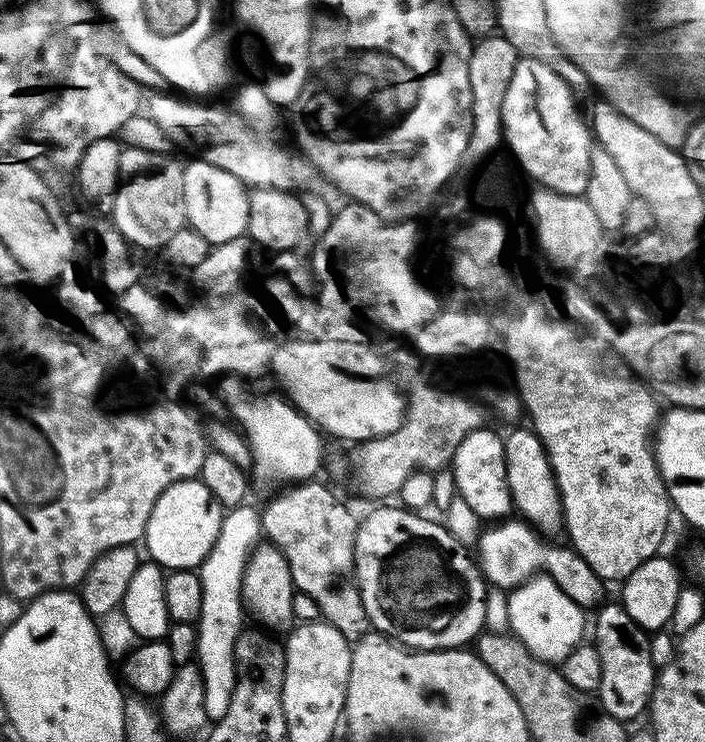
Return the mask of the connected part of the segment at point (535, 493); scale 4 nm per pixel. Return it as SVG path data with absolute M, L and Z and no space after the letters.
M526 430L525 432L512 432L505 437L504 441L504 474L513 509L533 529L541 533L552 532L555 528L557 531L562 524L560 501L544 449L540 447L540 441Z

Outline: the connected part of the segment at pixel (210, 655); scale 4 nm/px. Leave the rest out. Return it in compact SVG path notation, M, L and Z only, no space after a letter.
M245 502L238 508L229 508L223 513L218 538L204 559L198 571L202 582L202 610L198 621L199 631L196 633L197 661L202 671L205 686L205 708L211 719L221 719L231 702L231 694L235 684L234 644L242 631L243 620L246 620L246 609L241 599L243 590L243 572L247 568L248 558L255 551L262 538L260 512L252 509L251 503Z

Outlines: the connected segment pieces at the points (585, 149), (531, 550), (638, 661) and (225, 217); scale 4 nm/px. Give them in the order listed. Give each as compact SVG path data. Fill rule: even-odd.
M517 59L506 96L503 98L502 130L513 156L521 168L535 181L534 184L562 196L583 196L589 176L589 152L594 147L591 129L578 110L576 94L554 70L537 59Z
M508 518L495 526L485 527L488 529L480 536L478 571L491 587L493 584L496 588L504 588L503 590L518 588L533 579L534 574L543 573L540 571L548 568L547 575L556 583L558 590L562 590L562 594L569 596L581 608L595 609L605 599L603 598L605 581L598 579L571 547L554 548L550 544L543 544L539 540L541 537L523 519L512 519Z
M605 603L596 613L594 637L592 643L598 650L602 665L602 682L598 699L605 713L621 722L629 722L635 716L645 715L652 698L652 689L656 686L658 664L652 661L649 637L635 630L632 620L619 603Z
M202 159L192 161L182 168L182 198L184 199L184 218L187 227L192 228L206 240L209 246L228 242L245 235L248 231L248 198L245 185L234 174L222 170Z

